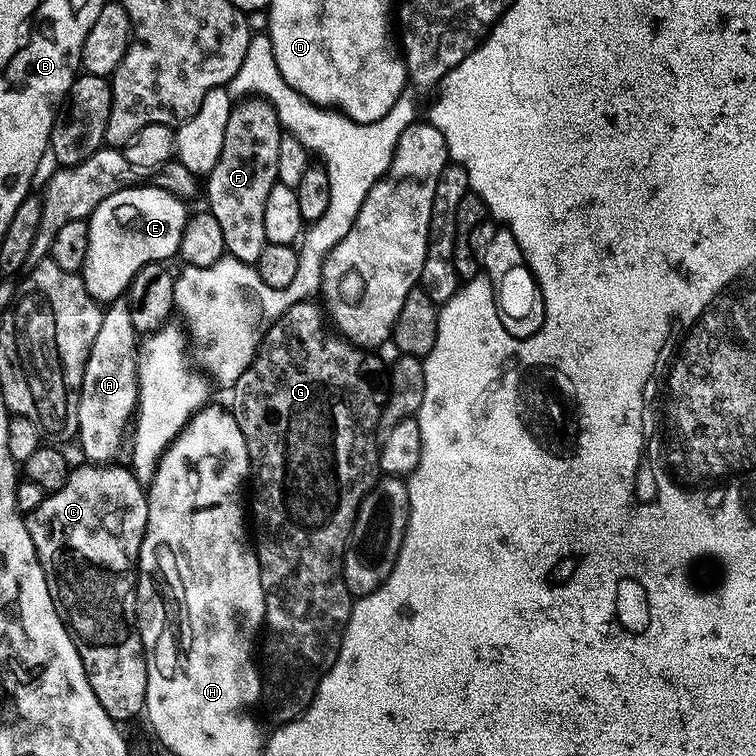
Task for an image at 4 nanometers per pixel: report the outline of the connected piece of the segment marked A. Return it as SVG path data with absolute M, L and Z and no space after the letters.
M121 298L109 303L103 309L104 317L102 318L102 326L98 326L98 335L94 337L94 346L90 346L90 358L86 358L86 370L82 374L82 390L78 398L78 441L80 440L80 448L84 451L83 459L88 462L112 462L117 458L120 450L120 435L124 432L124 422L133 417L136 411L136 405L140 398L140 383L138 382L138 374L136 373L136 361L138 359L138 333L134 326L134 318L132 317L132 306L127 299Z

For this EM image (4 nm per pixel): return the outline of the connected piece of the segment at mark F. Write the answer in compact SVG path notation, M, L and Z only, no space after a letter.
M244 98L233 107L226 123L225 142L214 168L206 175L208 181L207 211L218 218L218 226L222 226L224 251L229 256L240 259L244 263L255 265L260 259L262 250L267 246L266 238L266 197L278 182L278 142L282 135L282 125L275 108L263 98Z

